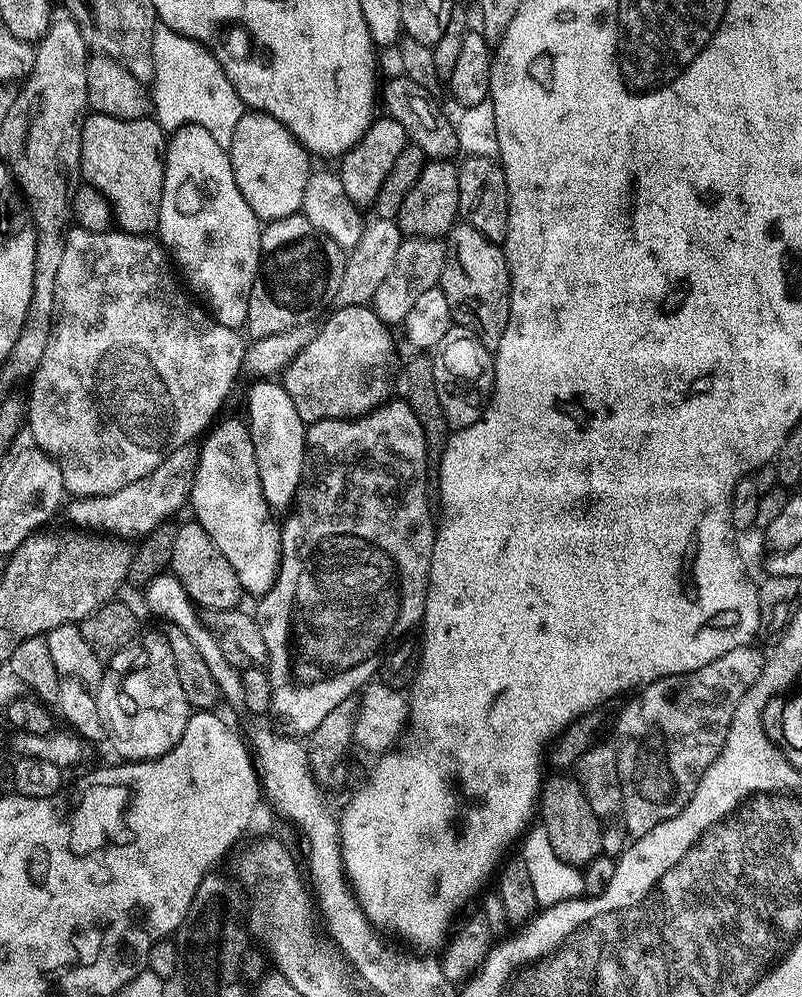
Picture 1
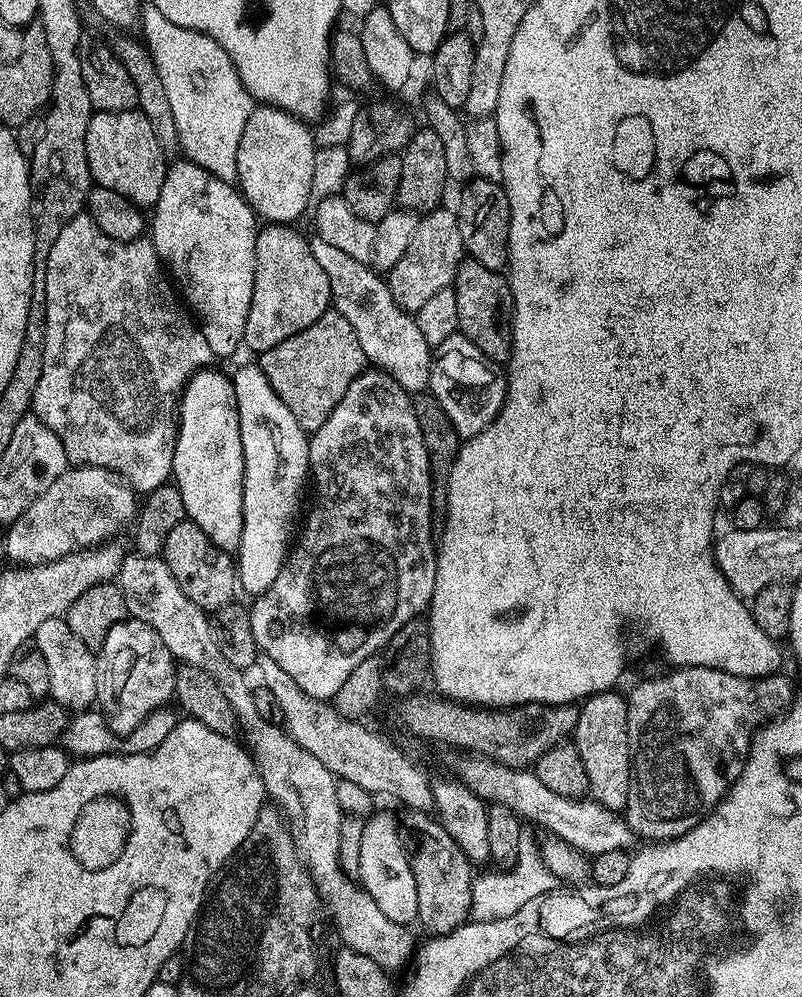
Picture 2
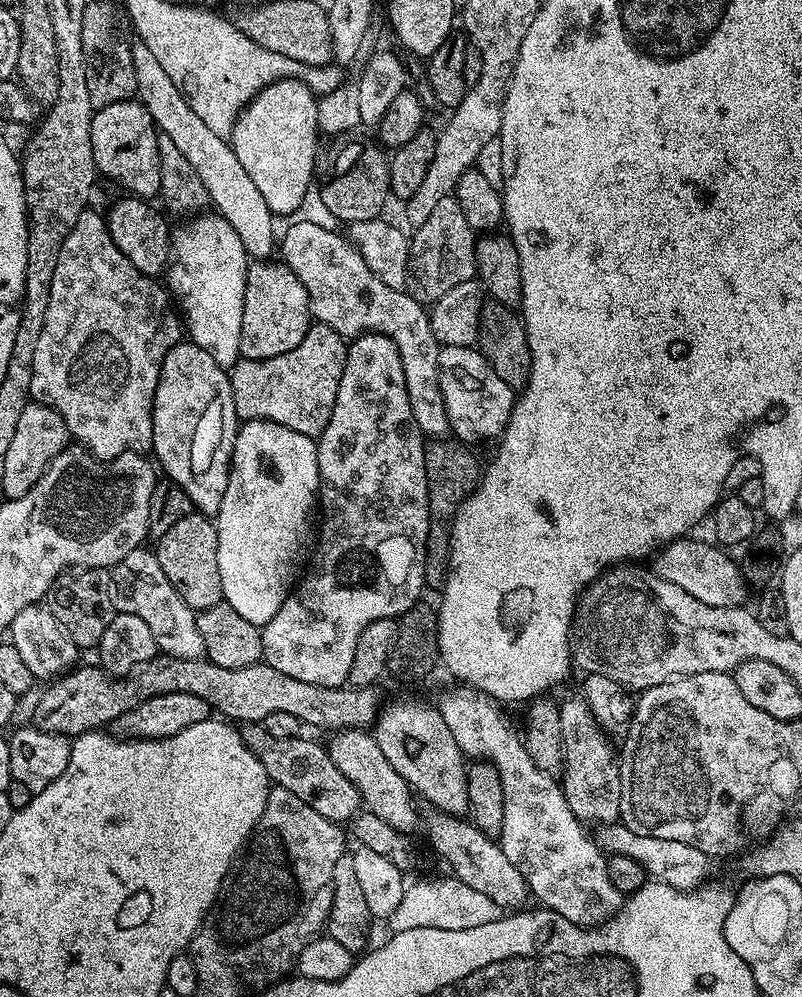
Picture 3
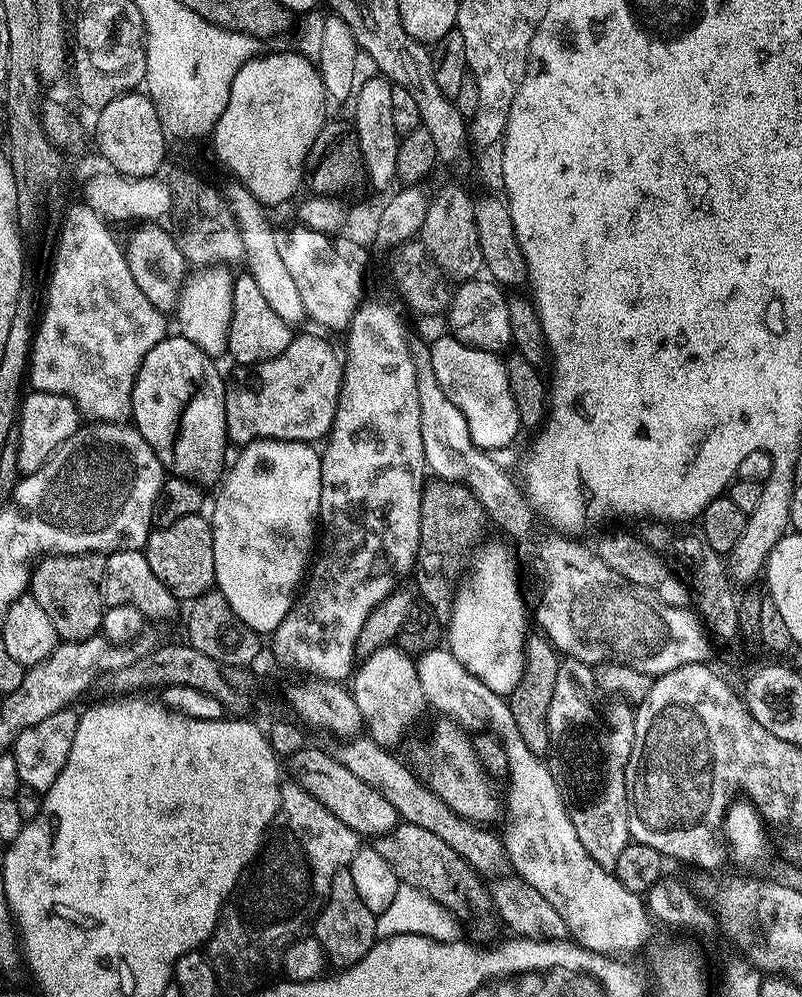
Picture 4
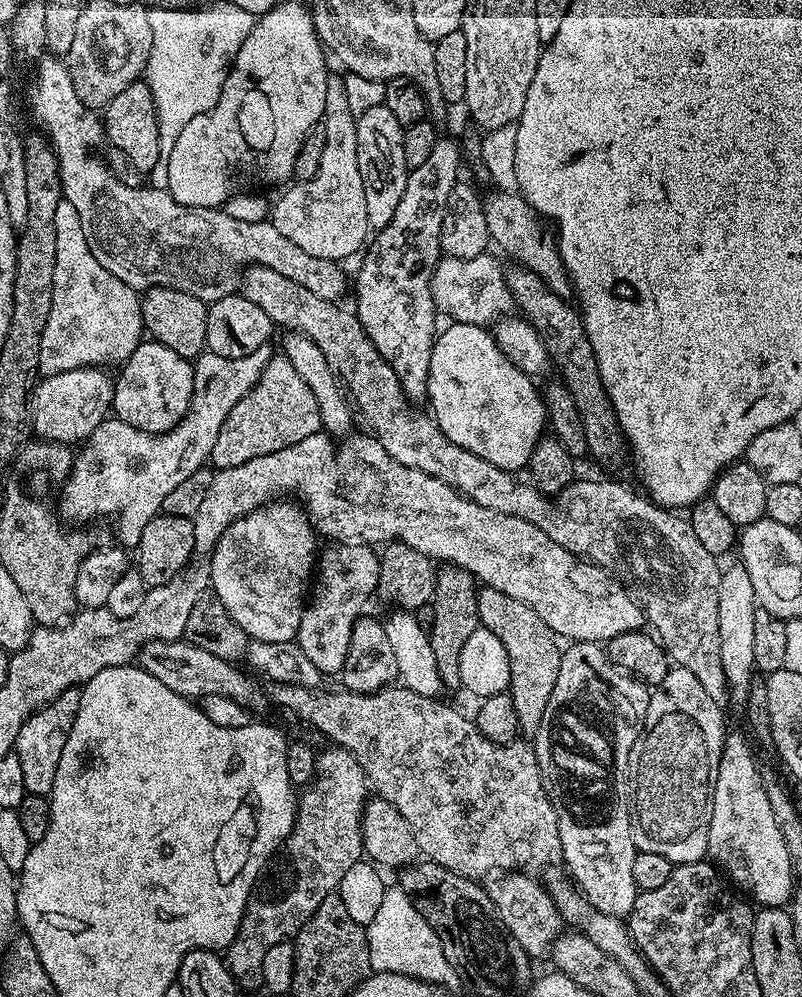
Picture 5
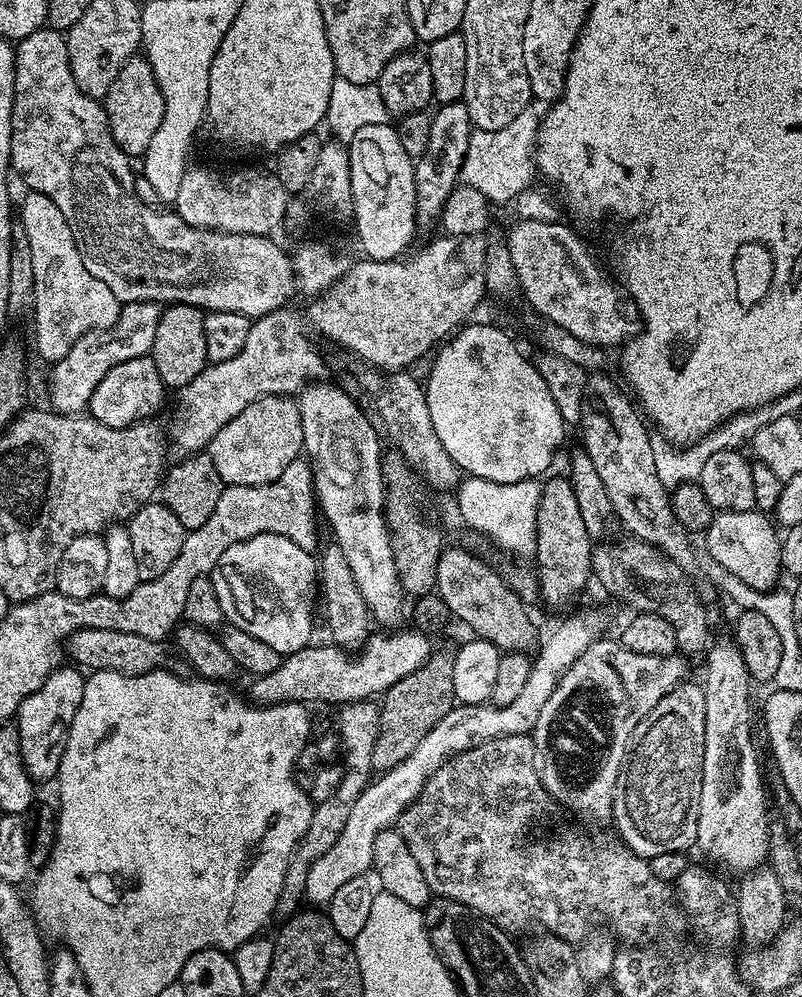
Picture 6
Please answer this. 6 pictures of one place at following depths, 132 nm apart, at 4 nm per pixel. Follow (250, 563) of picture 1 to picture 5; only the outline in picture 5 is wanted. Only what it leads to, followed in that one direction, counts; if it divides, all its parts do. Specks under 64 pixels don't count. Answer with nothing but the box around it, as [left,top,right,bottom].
[111,342,194,432]

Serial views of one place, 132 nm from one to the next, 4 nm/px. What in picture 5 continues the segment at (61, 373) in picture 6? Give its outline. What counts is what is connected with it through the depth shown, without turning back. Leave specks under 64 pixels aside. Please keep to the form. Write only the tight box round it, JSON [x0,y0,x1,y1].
[32,366,114,445]

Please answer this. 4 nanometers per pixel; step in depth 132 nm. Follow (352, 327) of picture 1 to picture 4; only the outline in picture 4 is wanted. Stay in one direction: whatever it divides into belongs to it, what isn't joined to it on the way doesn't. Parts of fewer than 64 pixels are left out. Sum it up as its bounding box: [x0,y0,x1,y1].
[224,335,344,445]

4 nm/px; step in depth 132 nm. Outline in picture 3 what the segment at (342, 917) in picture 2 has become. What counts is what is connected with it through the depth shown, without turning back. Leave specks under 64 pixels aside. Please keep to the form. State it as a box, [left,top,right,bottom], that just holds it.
[112,546,205,660]

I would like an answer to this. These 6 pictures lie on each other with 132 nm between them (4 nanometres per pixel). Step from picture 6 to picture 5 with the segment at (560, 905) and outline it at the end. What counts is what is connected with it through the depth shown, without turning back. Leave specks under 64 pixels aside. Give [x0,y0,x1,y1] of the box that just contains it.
[275,685,561,882]

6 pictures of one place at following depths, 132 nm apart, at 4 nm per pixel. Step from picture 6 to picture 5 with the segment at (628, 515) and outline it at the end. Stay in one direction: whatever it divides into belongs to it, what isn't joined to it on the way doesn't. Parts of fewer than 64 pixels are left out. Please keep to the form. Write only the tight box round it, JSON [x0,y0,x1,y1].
[505,266,626,468]

